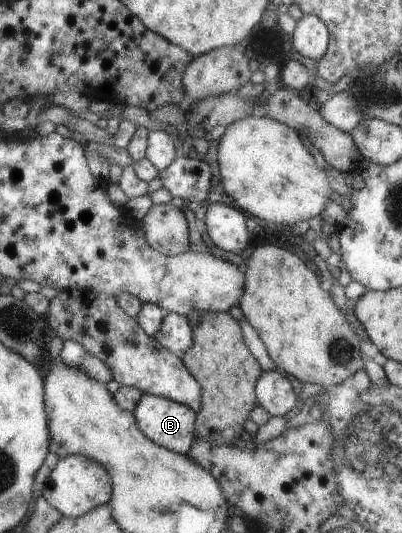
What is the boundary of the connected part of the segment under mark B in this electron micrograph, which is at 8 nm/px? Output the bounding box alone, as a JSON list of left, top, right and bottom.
[133,394,196,455]

